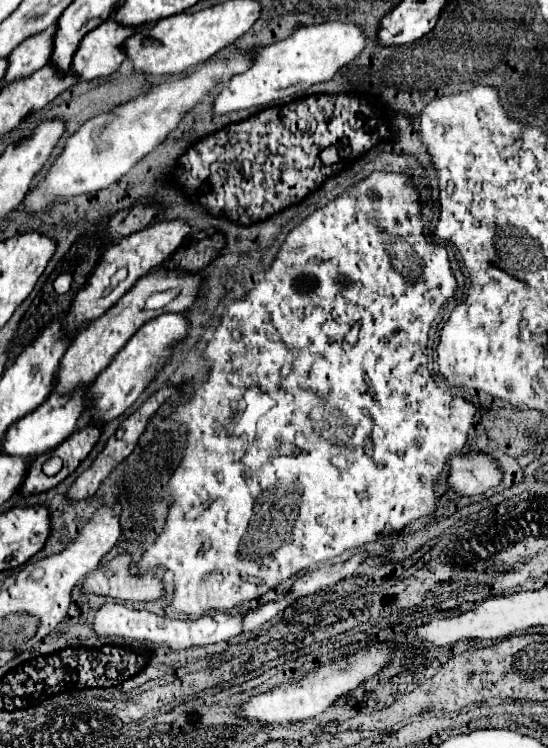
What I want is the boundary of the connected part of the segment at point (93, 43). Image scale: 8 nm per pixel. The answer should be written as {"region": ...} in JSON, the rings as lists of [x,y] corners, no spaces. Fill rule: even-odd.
{"region":[[[114,20],[102,22],[82,38],[72,60],[72,74],[90,82],[116,72],[126,58],[120,46],[134,30],[136,28],[122,28]]]}

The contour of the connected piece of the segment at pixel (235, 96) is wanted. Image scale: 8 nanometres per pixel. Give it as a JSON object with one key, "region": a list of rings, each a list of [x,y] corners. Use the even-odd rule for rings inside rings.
{"region":[[[324,22],[316,26],[302,26],[290,38],[264,46],[254,54],[250,68],[232,76],[228,84],[216,94],[212,102],[212,116],[222,116],[252,106],[264,106],[296,94],[318,82],[330,80],[336,70],[352,62],[364,48],[364,34],[354,22]]]}

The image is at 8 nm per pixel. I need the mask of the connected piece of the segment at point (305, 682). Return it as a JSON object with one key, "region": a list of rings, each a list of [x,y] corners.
{"region":[[[376,642],[368,648],[362,648],[354,654],[350,654],[350,656],[322,664],[316,670],[304,674],[304,678],[300,680],[302,686],[290,686],[288,682],[284,682],[284,684],[268,690],[266,694],[260,694],[260,696],[248,700],[246,704],[242,704],[240,712],[248,720],[258,720],[258,722],[264,722],[264,724],[284,724],[284,722],[296,722],[296,720],[312,718],[312,716],[324,712],[338,696],[354,690],[360,682],[378,674],[388,664],[390,652],[394,650],[392,642],[386,642],[386,644],[388,644],[388,648],[380,648],[378,642]]]}

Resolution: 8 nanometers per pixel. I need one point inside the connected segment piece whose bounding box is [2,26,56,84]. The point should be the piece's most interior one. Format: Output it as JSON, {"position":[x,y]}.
{"position":[31,55]}

